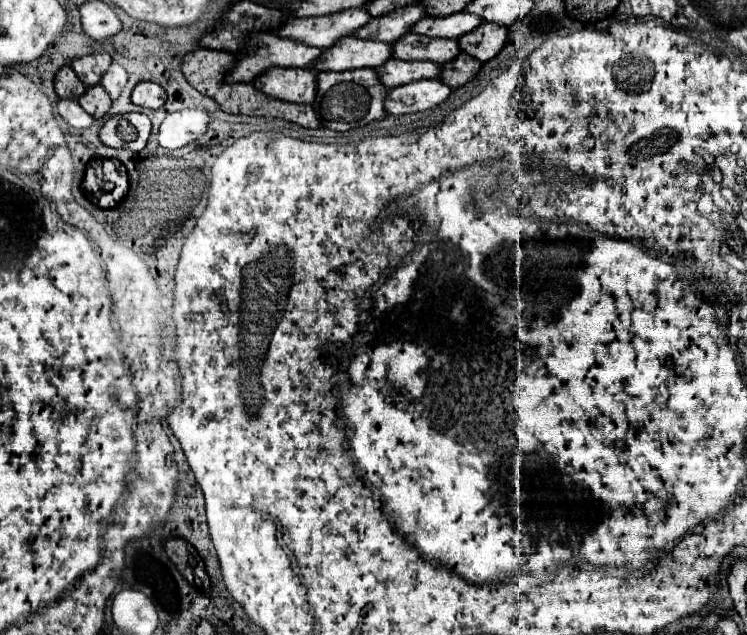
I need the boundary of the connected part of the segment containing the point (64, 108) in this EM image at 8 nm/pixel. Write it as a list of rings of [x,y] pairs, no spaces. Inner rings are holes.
[[[60,99],[58,101],[58,113],[62,115],[62,119],[74,127],[74,129],[88,129],[94,125],[92,115],[88,115],[78,101],[70,101],[70,99]]]

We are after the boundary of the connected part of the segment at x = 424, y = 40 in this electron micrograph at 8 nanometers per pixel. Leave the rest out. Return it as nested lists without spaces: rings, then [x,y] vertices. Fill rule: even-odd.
[[[408,33],[400,43],[392,45],[392,57],[402,59],[402,61],[414,61],[414,59],[424,59],[432,63],[450,63],[460,55],[460,47],[454,39],[430,39],[426,35],[418,33]]]

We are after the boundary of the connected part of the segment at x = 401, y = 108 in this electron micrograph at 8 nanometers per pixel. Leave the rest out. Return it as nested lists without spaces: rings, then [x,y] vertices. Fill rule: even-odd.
[[[440,79],[412,81],[396,89],[390,89],[386,99],[386,111],[392,115],[426,111],[444,103],[450,97],[450,93],[452,89]]]

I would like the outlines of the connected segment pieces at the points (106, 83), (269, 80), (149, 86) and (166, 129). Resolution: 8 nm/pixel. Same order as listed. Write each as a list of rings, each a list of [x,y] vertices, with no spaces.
[[[112,63],[100,85],[110,93],[112,99],[116,99],[122,93],[122,89],[126,87],[126,83],[128,83],[126,69],[122,65],[118,65],[118,63]]]
[[[274,67],[258,75],[252,85],[256,85],[262,93],[292,101],[292,103],[314,103],[316,99],[316,75],[312,71],[300,71],[300,69],[282,69]]]
[[[152,81],[138,83],[132,91],[132,103],[140,107],[158,109],[166,103],[166,91],[158,83],[152,83]]]
[[[202,107],[174,111],[162,121],[158,143],[166,149],[180,149],[196,141],[200,135],[204,135],[208,123],[210,123],[210,113]]]

